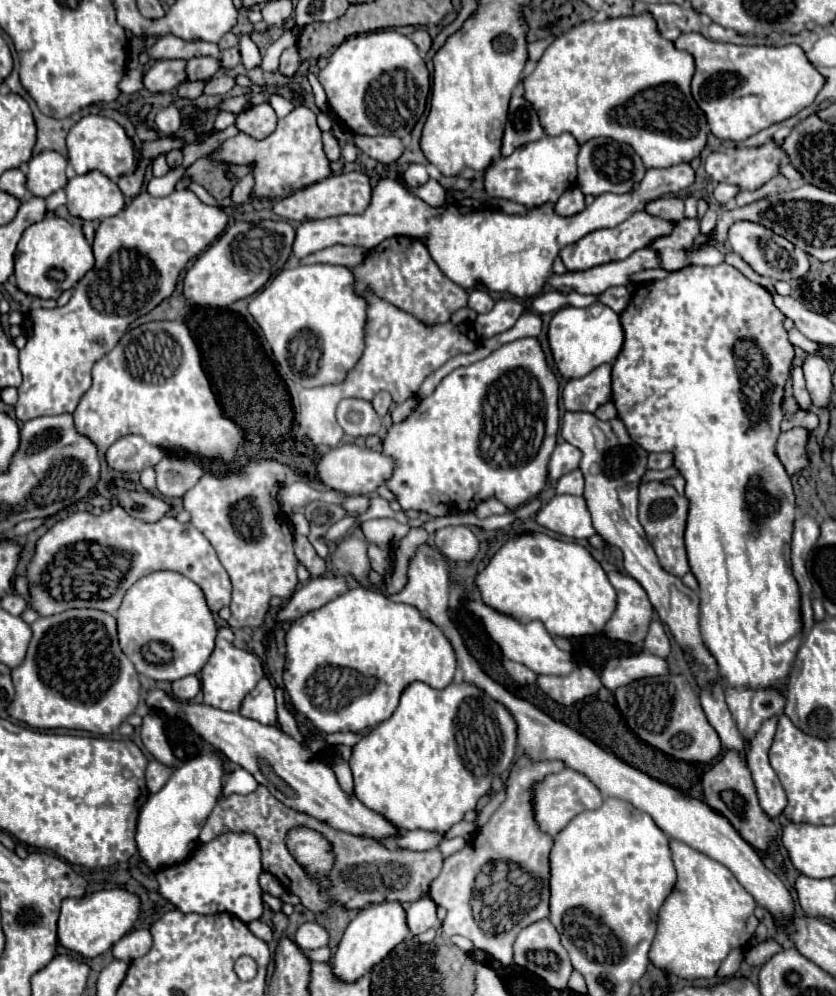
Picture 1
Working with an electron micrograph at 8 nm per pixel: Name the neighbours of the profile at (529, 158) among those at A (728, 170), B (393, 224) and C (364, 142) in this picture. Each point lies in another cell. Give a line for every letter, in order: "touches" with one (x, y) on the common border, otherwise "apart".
A: apart
B: touches (540, 205)
C: apart

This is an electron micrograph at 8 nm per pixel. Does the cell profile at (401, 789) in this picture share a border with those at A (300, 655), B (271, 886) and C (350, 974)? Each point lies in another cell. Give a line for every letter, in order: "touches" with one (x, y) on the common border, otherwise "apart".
A: touches (402, 694)
B: apart
C: apart

